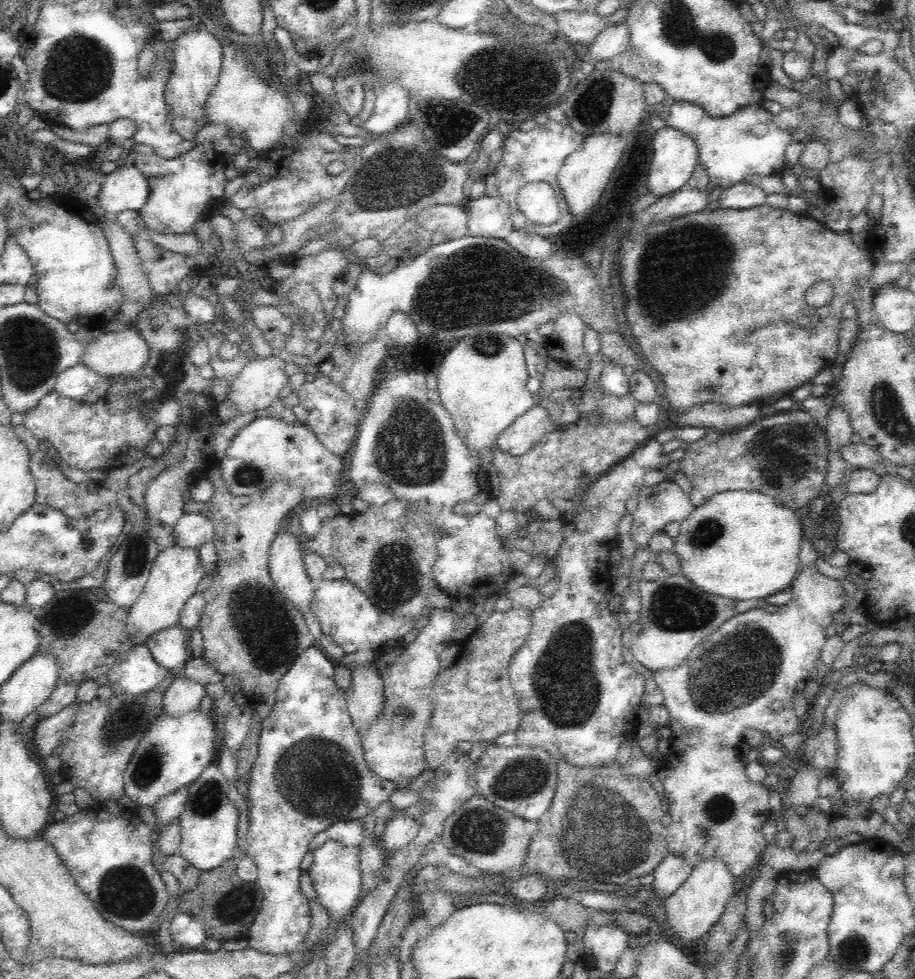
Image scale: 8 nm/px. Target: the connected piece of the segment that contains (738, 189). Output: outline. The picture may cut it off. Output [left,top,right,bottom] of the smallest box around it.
[717,179,767,209]

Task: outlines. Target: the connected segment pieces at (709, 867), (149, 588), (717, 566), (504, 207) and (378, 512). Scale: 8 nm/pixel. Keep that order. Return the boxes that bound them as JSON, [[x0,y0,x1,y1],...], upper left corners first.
[[664,858,739,942],[126,546,205,645],[674,492,805,600],[467,195,514,239],[304,499,437,621]]

